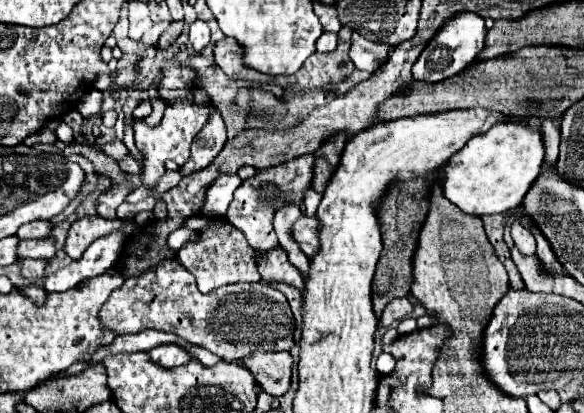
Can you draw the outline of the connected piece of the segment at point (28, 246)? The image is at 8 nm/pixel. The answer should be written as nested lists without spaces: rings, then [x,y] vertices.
[[[40,238],[40,240],[22,240],[18,242],[18,258],[38,258],[52,262],[56,258],[54,240]]]

